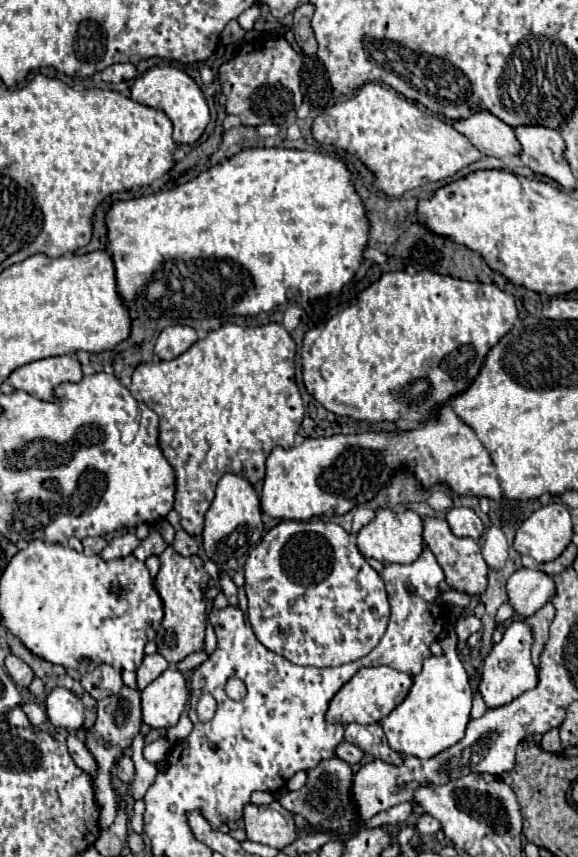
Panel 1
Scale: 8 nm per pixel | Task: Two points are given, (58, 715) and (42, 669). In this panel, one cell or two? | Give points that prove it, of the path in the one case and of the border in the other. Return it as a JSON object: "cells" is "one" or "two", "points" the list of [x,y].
{"cells":"two","points":[[45,693],[51,692],[57,687],[64,687],[66,690],[72,691],[77,697],[80,697],[86,707],[84,712],[84,728]]}

